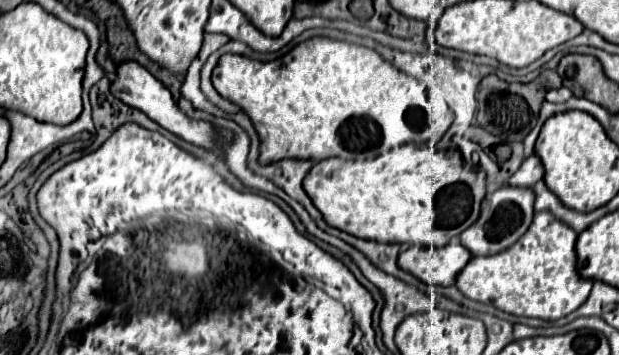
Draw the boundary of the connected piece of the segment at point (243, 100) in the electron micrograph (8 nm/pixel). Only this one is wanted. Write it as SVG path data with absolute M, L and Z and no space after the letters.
M329 37L303 41L283 57L267 63L243 55L223 55L213 69L213 85L219 95L237 103L251 117L261 137L261 163L273 163L285 157L313 161L327 157L371 159L395 145L423 145L433 135L443 137L453 123L451 111L435 111L421 83L393 67L375 49Z

